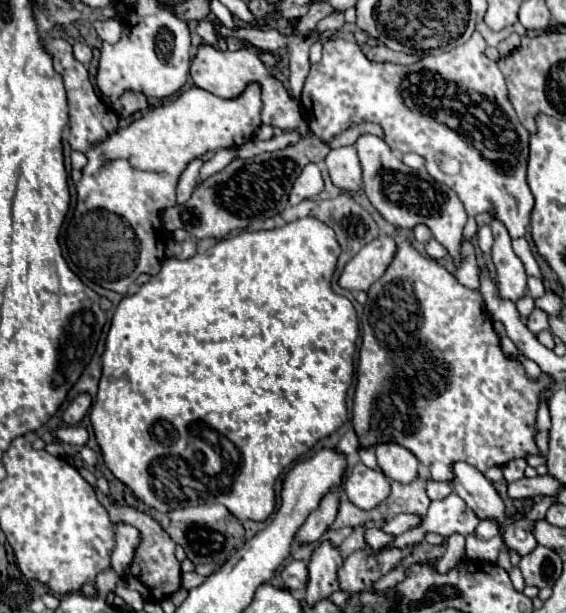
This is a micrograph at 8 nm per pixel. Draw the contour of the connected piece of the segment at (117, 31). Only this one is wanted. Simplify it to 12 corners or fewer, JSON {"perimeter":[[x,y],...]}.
{"perimeter":[[115,19],[95,21],[93,27],[107,43],[117,43],[121,23]]}

